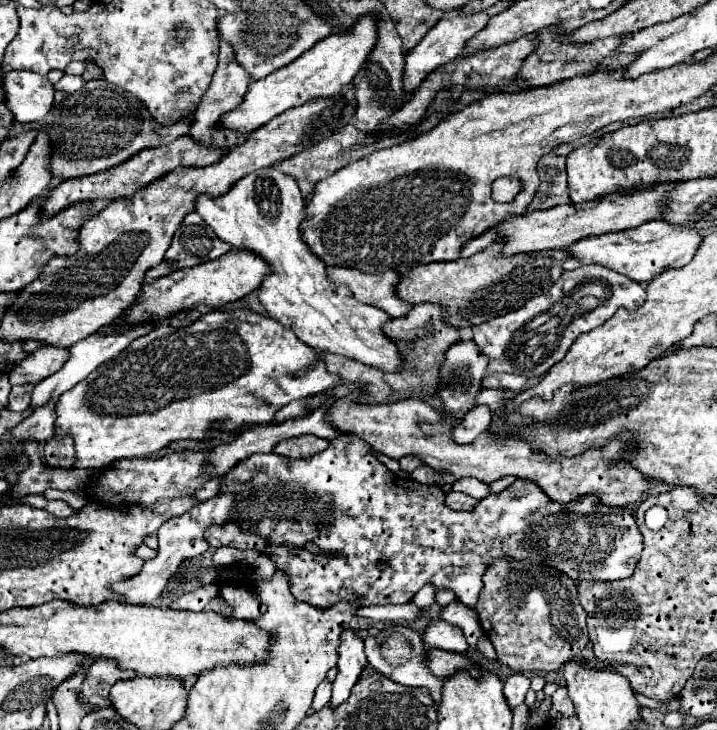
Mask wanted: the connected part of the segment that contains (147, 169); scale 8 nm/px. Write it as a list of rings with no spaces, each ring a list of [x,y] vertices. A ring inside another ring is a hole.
[[[180,137],[170,145],[164,147],[156,147],[156,149],[144,149],[138,155],[134,155],[132,159],[128,159],[126,163],[112,167],[108,171],[102,173],[94,173],[94,175],[86,175],[86,177],[78,177],[78,179],[70,179],[70,181],[62,181],[58,185],[54,185],[48,193],[48,197],[42,203],[42,217],[54,217],[56,211],[64,211],[66,207],[72,207],[76,203],[96,203],[96,201],[116,201],[116,199],[132,199],[136,191],[144,189],[146,185],[154,183],[156,179],[162,179],[162,175],[168,175],[170,171],[174,171],[176,167],[206,167],[208,163],[216,163],[224,153],[214,149],[214,147],[206,147],[200,145],[198,141],[194,141],[192,137]]]

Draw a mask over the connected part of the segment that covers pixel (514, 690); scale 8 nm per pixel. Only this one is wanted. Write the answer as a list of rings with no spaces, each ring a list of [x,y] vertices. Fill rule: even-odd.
[[[516,673],[512,677],[508,677],[504,681],[504,697],[506,697],[506,703],[514,709],[516,705],[522,705],[524,703],[524,695],[528,693],[530,689],[530,679],[524,677],[522,673]]]

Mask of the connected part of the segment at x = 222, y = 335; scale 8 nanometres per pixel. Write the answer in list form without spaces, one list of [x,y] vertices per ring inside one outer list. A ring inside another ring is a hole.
[[[218,309],[202,315],[190,327],[174,329],[170,325],[156,325],[150,333],[130,343],[118,357],[102,363],[92,375],[60,395],[56,401],[54,433],[56,437],[70,435],[74,439],[78,469],[108,467],[118,459],[152,455],[178,439],[202,441],[218,437],[218,431],[210,431],[210,425],[216,421],[222,421],[226,431],[254,423],[270,423],[274,413],[286,403],[322,393],[336,383],[338,375],[326,371],[316,351],[300,343],[278,321],[250,309]]]

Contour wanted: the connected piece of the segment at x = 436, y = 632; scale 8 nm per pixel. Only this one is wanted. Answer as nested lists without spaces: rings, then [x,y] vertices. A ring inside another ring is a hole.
[[[440,619],[432,621],[432,625],[424,631],[422,637],[424,637],[424,643],[428,643],[430,647],[438,647],[438,649],[454,651],[454,653],[468,651],[468,643],[466,643],[462,629]]]

